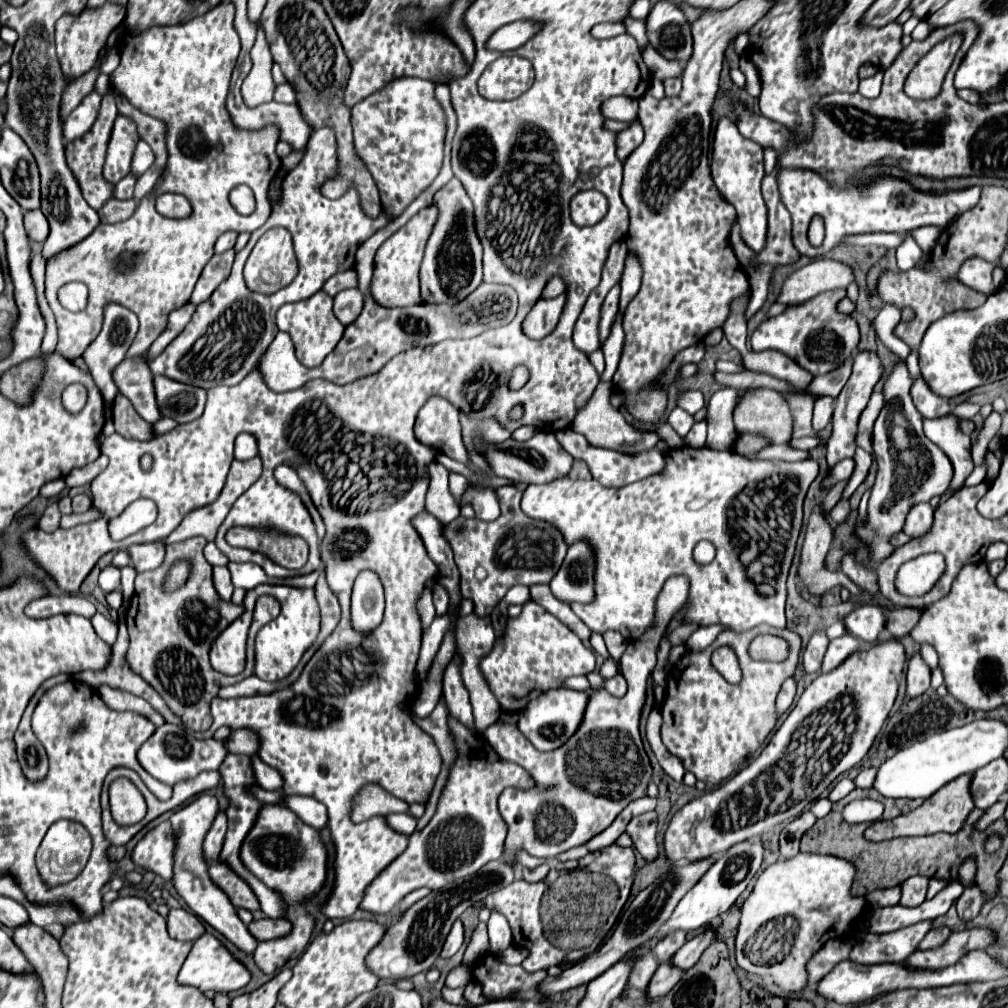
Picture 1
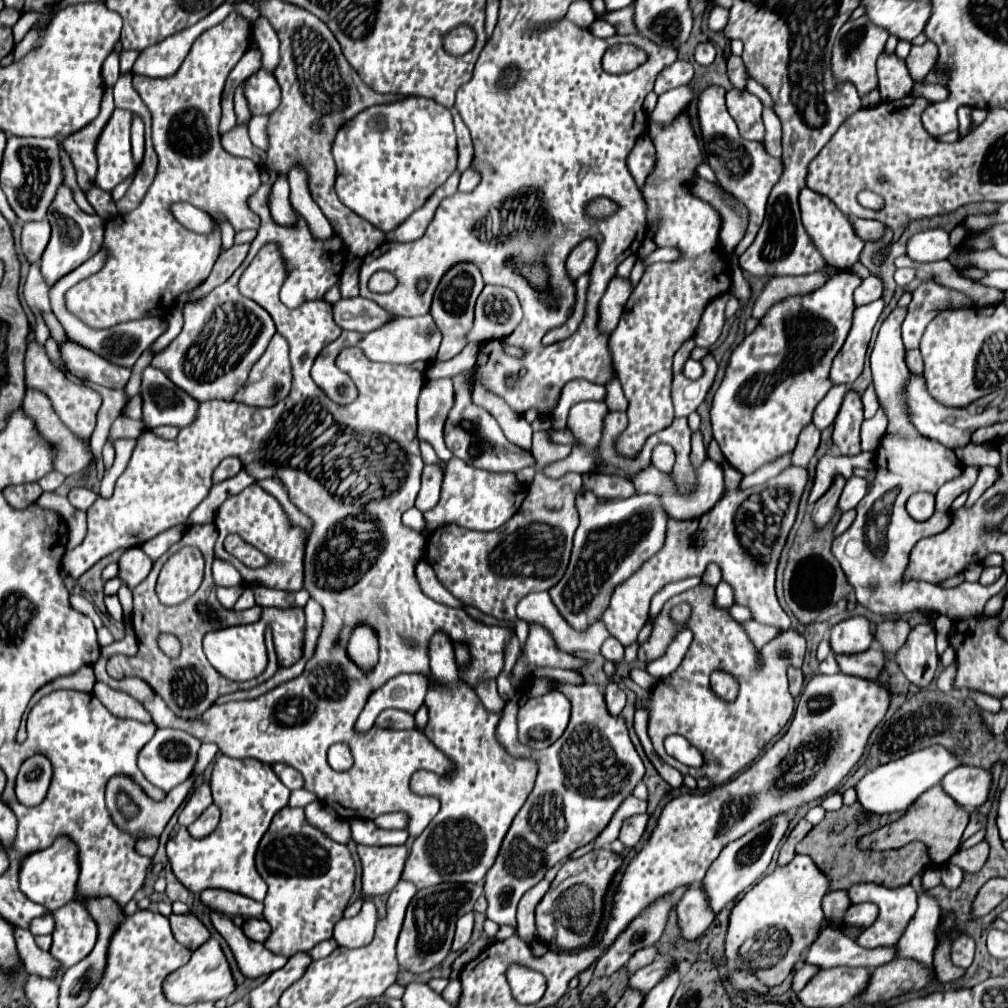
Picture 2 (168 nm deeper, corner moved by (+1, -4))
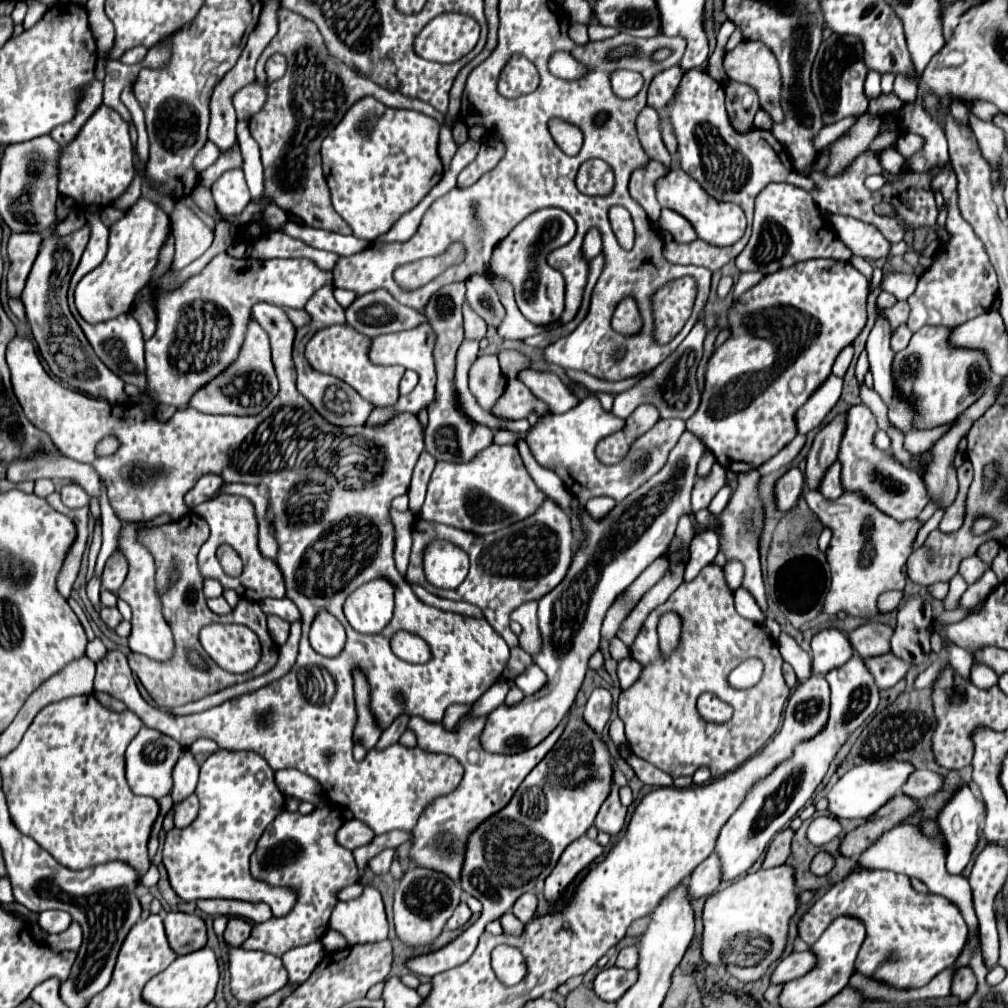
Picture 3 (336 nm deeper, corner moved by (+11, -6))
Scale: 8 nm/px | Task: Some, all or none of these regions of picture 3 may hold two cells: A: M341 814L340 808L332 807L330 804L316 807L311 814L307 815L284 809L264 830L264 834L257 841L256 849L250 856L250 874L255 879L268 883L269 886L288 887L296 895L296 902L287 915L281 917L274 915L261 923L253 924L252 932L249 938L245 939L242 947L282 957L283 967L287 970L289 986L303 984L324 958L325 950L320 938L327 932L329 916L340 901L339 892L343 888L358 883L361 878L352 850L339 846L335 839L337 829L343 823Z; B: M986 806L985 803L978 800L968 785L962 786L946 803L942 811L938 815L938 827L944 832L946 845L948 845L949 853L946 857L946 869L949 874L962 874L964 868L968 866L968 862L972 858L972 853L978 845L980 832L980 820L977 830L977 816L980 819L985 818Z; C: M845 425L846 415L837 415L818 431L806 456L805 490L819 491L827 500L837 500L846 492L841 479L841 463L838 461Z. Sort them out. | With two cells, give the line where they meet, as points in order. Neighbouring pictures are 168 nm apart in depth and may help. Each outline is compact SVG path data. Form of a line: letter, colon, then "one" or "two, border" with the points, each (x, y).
A: two, border (319, 941), (312, 941), (305, 945), (293, 947), (281, 956)
B: one
C: two, border (837, 461), (824, 473), (818, 490)

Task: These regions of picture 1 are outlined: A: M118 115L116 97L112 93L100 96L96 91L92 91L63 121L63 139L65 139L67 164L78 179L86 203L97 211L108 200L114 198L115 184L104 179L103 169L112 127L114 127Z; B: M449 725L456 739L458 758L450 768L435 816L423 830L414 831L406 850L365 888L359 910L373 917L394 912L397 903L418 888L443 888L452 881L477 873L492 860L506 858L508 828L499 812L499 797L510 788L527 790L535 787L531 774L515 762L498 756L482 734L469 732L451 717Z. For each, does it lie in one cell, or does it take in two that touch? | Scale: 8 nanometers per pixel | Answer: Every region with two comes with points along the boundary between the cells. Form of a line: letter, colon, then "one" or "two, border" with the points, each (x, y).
A: two, border (102, 96), (97, 110), (97, 117), (91, 127), (77, 139), (65, 143)
B: one

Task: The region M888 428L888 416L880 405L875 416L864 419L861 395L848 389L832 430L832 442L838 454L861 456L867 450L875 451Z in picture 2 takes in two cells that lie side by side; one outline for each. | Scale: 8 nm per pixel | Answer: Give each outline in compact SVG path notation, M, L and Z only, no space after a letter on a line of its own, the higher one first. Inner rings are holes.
M848 389L841 409L837 413L832 430L832 442L838 454L845 456L861 456L862 443L860 430L864 422L864 406L861 395Z
M880 405L875 416L870 419L864 419L860 430L862 451L875 451L878 444L883 439L886 428L888 428L888 416L883 405Z

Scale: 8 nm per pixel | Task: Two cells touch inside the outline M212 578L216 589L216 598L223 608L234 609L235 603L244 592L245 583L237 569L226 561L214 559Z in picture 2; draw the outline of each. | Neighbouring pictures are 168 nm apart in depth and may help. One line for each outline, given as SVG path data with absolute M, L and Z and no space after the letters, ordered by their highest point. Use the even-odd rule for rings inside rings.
M214 559L214 562L212 562L212 578L217 588L245 585L237 569L229 565L226 561L219 559Z
M237 585L230 588L218 587L216 589L216 598L223 605L223 608L232 610L239 597L241 597L241 594L243 594L244 587L245 585Z

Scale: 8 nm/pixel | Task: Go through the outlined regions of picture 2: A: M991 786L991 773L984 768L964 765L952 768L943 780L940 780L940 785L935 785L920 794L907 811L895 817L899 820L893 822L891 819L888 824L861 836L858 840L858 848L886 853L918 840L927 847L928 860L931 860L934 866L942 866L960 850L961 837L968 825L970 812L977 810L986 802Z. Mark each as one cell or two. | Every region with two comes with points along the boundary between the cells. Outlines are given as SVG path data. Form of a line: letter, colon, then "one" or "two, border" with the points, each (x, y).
A: two, border (940, 784), (942, 789), (960, 806), (970, 811)

